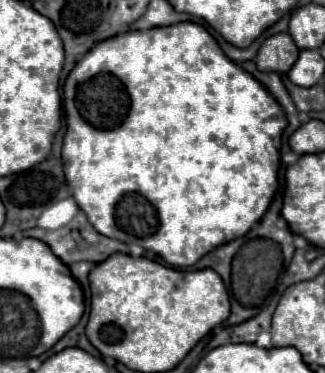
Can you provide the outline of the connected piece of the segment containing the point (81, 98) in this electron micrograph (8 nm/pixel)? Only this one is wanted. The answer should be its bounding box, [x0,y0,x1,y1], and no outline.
[62,22,286,268]

